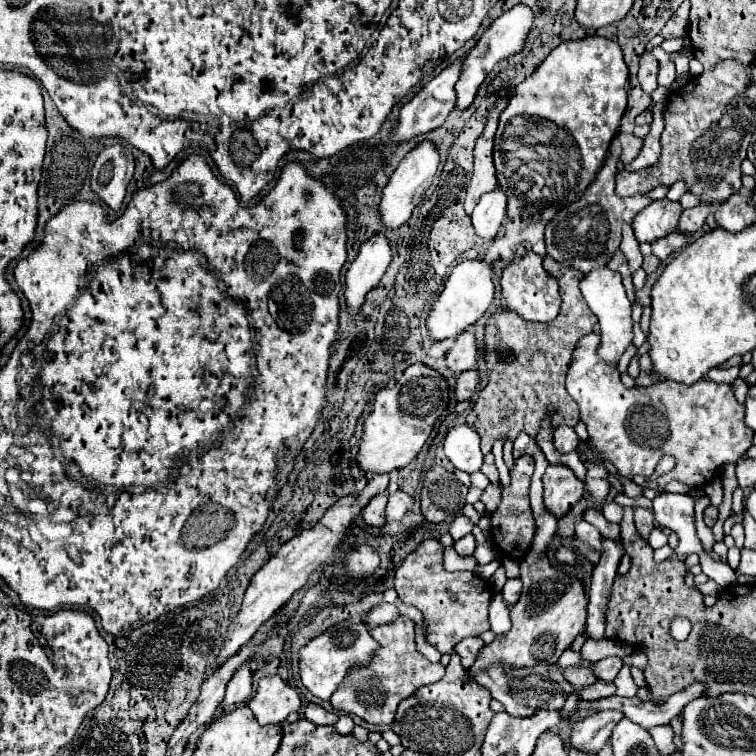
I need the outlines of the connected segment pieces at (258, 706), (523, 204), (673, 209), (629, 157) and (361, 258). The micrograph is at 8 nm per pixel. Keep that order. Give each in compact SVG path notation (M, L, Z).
M266 676L258 682L258 690L250 698L248 708L254 712L258 724L280 724L290 712L298 712L300 694L280 676Z
M588 36L584 40L570 40L556 46L536 72L514 88L508 108L500 114L494 138L494 164L500 190L508 196L510 218L542 214L544 208L560 206L562 202L566 206L586 190L602 168L610 142L618 132L628 102L626 82L628 66L624 64L620 46L608 38Z
M666 198L648 204L644 210L638 212L638 216L632 222L636 240L638 242L654 242L658 238L672 234L678 226L680 214L682 214L680 204L670 202Z
M620 132L620 134L618 134L618 140L620 140L620 144L622 144L622 156L620 156L620 160L622 160L624 164L632 162L632 160L638 156L640 148L642 148L642 138L638 138L638 136L634 136L634 134L624 134L624 132Z
M376 234L374 238L370 238L370 242L362 244L356 260L350 264L346 272L344 296L350 316L356 316L360 312L366 294L374 286L378 286L390 260L392 260L390 244L382 234Z

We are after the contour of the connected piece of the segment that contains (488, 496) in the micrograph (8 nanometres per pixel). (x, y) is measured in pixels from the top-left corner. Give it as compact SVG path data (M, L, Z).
M490 484L490 486L482 492L480 500L486 504L486 512L492 514L492 512L498 508L498 504L500 504L500 486L498 486L498 484Z

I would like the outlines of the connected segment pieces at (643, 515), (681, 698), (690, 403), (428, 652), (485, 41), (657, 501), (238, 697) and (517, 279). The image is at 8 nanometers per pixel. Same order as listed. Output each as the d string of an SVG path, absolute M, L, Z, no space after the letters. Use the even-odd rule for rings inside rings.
M634 508L634 524L636 524L638 532L644 538L648 538L650 530L654 528L654 524L652 524L652 512L646 510L646 508Z
M694 682L688 688L684 688L682 692L672 694L662 706L656 706L652 702L644 702L640 698L620 698L620 696L610 696L606 700L594 700L594 702L578 702L576 708L570 712L578 712L578 710L606 710L606 708L618 708L626 714L626 718L630 718L636 724L642 724L646 730L650 730L652 726L658 724L668 724L674 716L678 716L682 712L682 706L686 706L686 702L702 696L708 690L708 686L704 682Z
M594 332L584 336L578 342L574 350L574 362L570 364L570 370L566 376L566 390L580 406L580 416L588 428L592 444L612 462L612 466L622 478L632 480L634 476L650 476L658 460L670 454L676 458L676 468L670 474L658 478L660 486L666 486L672 480L678 480L690 486L704 486L716 476L722 464L736 462L752 446L754 434L744 422L744 406L736 402L734 392L728 384L700 380L692 386L686 386L686 384L666 380L648 388L644 386L626 388L620 382L616 364L608 364L598 356L598 346L600 346L600 336Z
M416 624L415 625L415 641L416 647L419 653L426 657L431 662L439 662L441 659L441 654L429 643L426 643L426 640L423 636L422 628Z
M514 6L512 10L504 12L500 18L496 18L490 28L480 36L478 44L464 56L464 64L462 64L462 72L460 72L460 78L456 82L456 110L466 110L470 108L470 104L474 102L476 98L476 92L480 88L480 84L484 82L484 78L492 72L492 68L502 60L502 58L508 58L516 52L522 50L524 42L526 42L526 36L532 28L532 20L534 20L534 12L532 8L528 6Z
M662 492L654 498L654 516L660 526L676 532L678 546L674 552L678 556L688 556L692 552L700 554L702 544L694 530L694 498L688 494Z
M246 660L230 678L230 682L226 686L226 696L224 696L222 708L240 704L242 700L248 700L250 696L252 696L252 664L250 664L250 660Z
M528 252L518 262L508 264L502 270L500 286L502 286L502 296L506 300L506 306L528 322L550 322L560 312L562 298L558 294L558 282L542 268L542 256L534 252Z

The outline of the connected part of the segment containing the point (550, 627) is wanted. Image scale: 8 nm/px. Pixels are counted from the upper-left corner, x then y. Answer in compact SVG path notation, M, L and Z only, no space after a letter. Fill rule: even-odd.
M542 450L532 458L536 460L536 470L530 486L530 510L536 520L536 536L530 550L526 552L526 558L520 562L524 588L520 600L510 608L510 618L512 618L510 632L504 636L496 636L490 644L484 646L476 664L468 670L470 676L478 670L486 670L490 664L508 664L508 666L534 666L542 662L554 664L560 658L560 654L574 642L574 638L578 634L584 634L586 630L588 598L584 582L576 574L570 574L570 570L550 566L546 558L548 542L556 534L556 516L546 510L542 500L544 492L542 476L544 470L548 468L548 460L544 458Z

